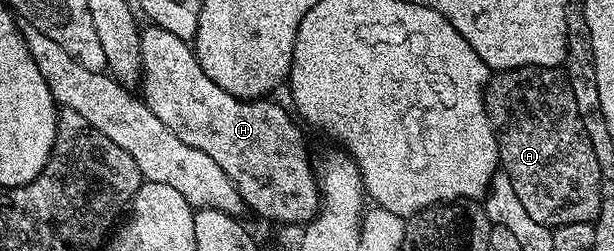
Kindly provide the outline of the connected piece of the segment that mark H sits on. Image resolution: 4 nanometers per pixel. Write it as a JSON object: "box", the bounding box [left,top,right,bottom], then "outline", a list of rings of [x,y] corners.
{"box":[139,26,321,226],"outline":[[[156,26],[141,28],[141,71],[139,92],[151,114],[155,114],[155,118],[159,118],[167,130],[179,134],[187,146],[195,146],[203,150],[203,154],[215,158],[215,162],[223,166],[223,174],[235,182],[250,213],[258,212],[269,220],[298,226],[316,216],[317,209],[321,207],[317,173],[311,163],[311,156],[309,160],[309,152],[305,149],[302,125],[292,115],[289,117],[279,105],[272,104],[272,99],[269,98],[240,100],[227,94],[227,90],[215,86],[215,82],[203,74],[203,66],[199,66],[196,52],[186,41]]]}

